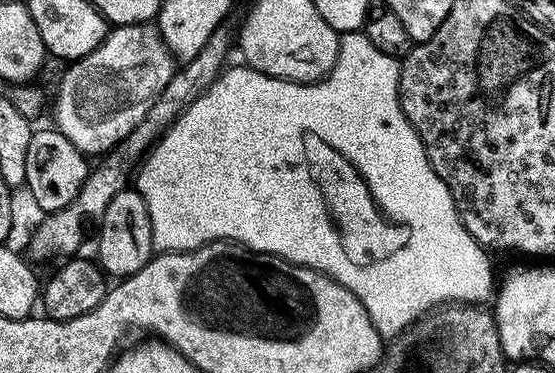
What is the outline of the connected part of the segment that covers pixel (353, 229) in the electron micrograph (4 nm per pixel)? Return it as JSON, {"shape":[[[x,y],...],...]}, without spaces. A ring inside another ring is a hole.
{"shape":[[[357,29],[340,34],[338,60],[332,71],[319,82],[287,82],[281,78],[266,76],[247,64],[239,65],[233,70],[225,69],[216,82],[210,84],[208,91],[198,96],[198,100],[194,100],[194,104],[190,104],[190,108],[182,112],[180,119],[162,135],[151,150],[147,151],[146,157],[139,163],[134,186],[144,197],[146,208],[149,210],[152,245],[157,251],[197,250],[200,246],[207,246],[209,242],[227,240],[241,247],[248,246],[244,248],[257,254],[277,254],[287,262],[308,266],[354,292],[354,296],[362,300],[374,328],[385,340],[391,340],[404,333],[413,322],[423,318],[437,304],[484,304],[487,303],[487,298],[489,301],[493,297],[494,282],[492,286],[489,251],[477,244],[470,232],[466,232],[451,192],[434,172],[422,140],[402,112],[400,62],[397,59],[386,56],[386,52],[378,52],[378,48],[374,48],[367,36]],[[352,170],[360,170],[360,178],[368,178],[368,186],[372,186],[372,210],[328,210],[328,206],[332,206],[332,202],[328,202],[328,190],[336,190],[336,186],[328,186],[328,182],[336,182],[336,178],[340,178],[340,182],[344,182],[344,178],[356,178]]]}

